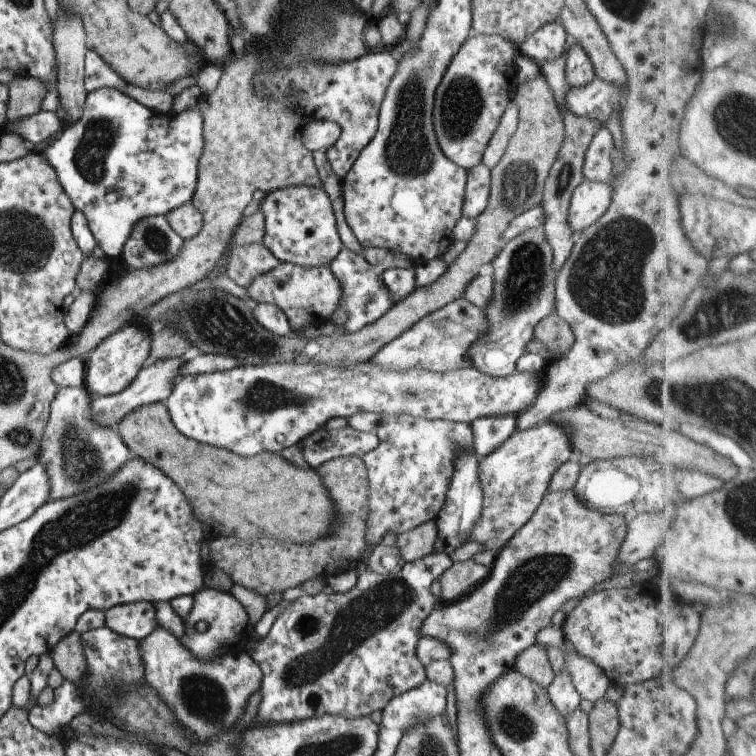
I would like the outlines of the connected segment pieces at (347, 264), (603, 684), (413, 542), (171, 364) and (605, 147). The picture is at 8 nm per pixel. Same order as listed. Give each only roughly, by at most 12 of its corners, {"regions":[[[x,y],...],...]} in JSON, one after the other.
{"regions":[[[342,247],[328,268],[343,301],[331,317],[353,333],[394,303],[380,272]],[[566,656],[565,666],[582,699],[596,703],[612,685],[595,662]],[[433,520],[400,533],[395,542],[406,563],[433,552]],[[184,357],[147,363],[124,390],[93,398],[115,428],[135,408],[170,396]],[[602,126],[585,152],[583,178],[608,183],[612,135]]]}

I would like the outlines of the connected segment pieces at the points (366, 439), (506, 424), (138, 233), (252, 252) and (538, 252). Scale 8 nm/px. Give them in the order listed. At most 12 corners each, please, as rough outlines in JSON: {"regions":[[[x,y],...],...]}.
{"regions":[[[350,425],[317,428],[300,442],[316,470],[338,457],[363,457],[376,433]],[[514,415],[480,417],[469,425],[482,459],[517,430]],[[165,216],[135,224],[120,260],[135,269],[173,259],[184,241]],[[263,243],[235,247],[225,274],[242,288],[281,263]],[[542,228],[491,262],[487,329],[470,365],[508,377],[555,312],[553,248]]]}

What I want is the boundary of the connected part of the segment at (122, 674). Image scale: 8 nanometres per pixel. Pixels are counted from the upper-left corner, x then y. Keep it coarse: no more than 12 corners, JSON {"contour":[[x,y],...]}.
{"contour":[[104,625],[83,632],[88,676],[64,680],[29,710],[49,735],[147,684],[139,639]]}

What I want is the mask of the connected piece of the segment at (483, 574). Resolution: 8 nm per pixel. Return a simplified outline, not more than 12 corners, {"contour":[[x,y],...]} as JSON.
{"contour":[[474,559],[456,561],[439,578],[441,602],[466,596],[491,573]]}

